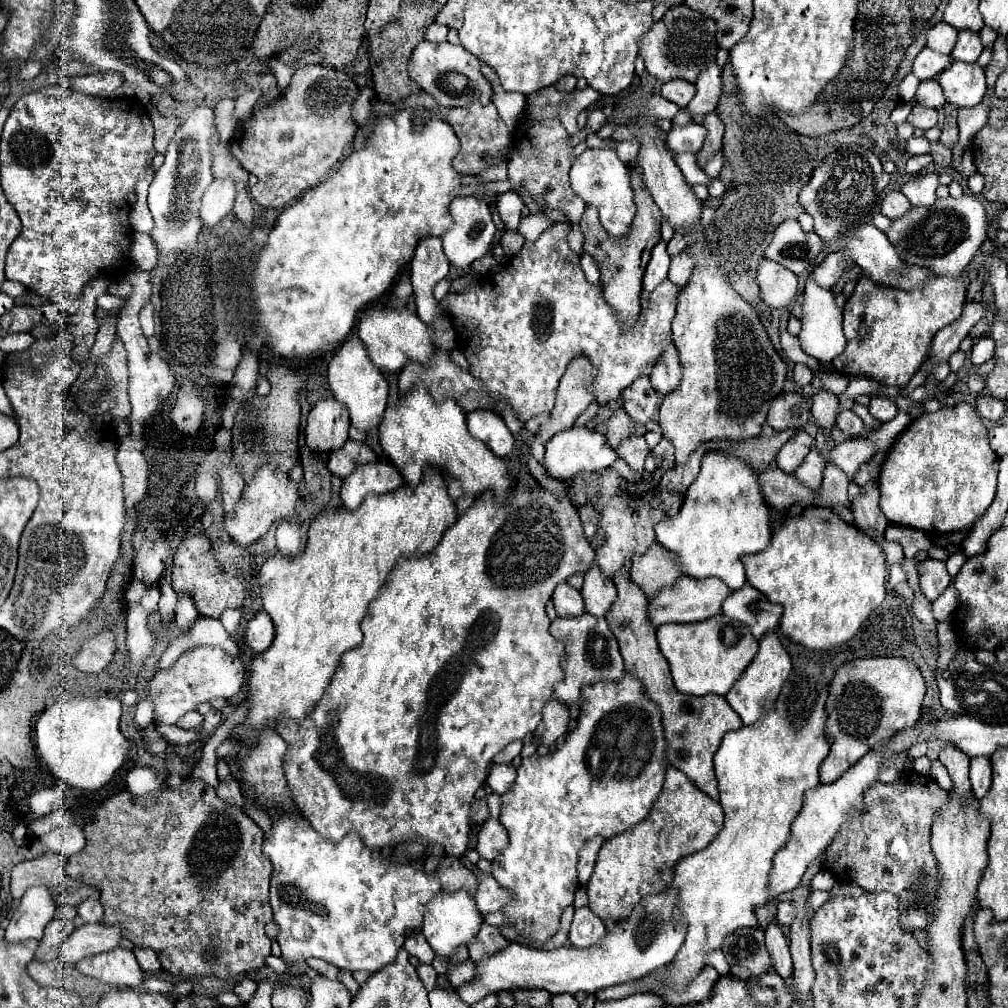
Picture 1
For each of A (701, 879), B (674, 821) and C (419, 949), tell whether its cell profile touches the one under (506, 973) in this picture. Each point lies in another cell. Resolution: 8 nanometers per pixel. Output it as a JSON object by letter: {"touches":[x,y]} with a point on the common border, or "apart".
{"A":{"touches":[683,941]},"B":{"touches":[639,901]},"C":"apart"}

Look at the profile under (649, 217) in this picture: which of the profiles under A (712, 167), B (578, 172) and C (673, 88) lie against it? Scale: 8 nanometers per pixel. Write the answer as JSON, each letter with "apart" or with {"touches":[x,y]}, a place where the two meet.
{"A":"apart","B":{"touches":[632,193]},"C":"apart"}

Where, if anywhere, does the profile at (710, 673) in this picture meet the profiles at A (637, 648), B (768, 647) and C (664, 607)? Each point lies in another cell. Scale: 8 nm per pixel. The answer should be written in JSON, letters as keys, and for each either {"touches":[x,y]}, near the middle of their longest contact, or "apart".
{"A":{"touches":[671,674]},"B":{"touches":[744,670]},"C":{"touches":[689,622]}}

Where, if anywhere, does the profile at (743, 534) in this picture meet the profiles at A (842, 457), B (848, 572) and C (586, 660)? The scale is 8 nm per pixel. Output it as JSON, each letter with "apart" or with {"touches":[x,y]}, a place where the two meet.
{"A":"apart","B":{"touches":[753,553]},"C":"apart"}

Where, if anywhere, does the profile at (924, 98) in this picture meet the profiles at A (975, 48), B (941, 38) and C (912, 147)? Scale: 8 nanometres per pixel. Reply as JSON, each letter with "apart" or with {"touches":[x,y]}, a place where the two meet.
{"A":"apart","B":"apart","C":"apart"}

